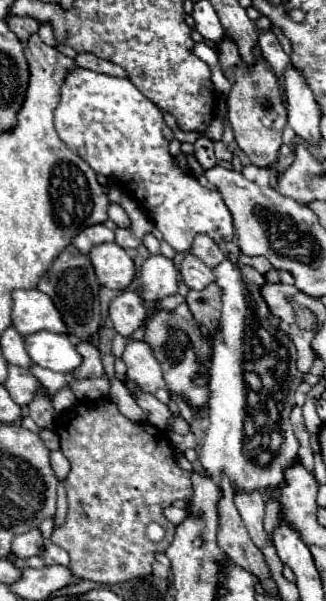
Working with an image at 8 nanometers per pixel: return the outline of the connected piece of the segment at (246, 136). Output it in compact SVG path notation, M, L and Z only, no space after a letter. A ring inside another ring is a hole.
M225 38L219 44L219 62L221 68L225 72L225 76L231 82L231 94L227 98L227 120L233 126L235 132L235 140L239 144L239 148L249 156L253 166L259 168L271 168L277 162L279 156L279 148L281 148L281 136L283 136L283 128L287 124L287 110L281 102L281 94L279 94L279 84L275 74L269 70L267 62L261 58L261 50L255 48L257 54L257 64L255 66L247 66L243 64L239 50L235 46L233 40Z

